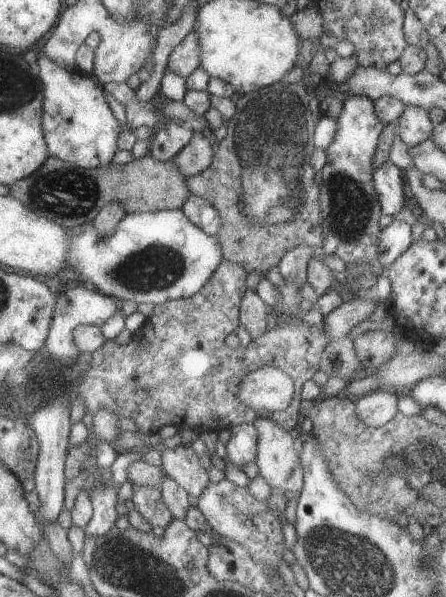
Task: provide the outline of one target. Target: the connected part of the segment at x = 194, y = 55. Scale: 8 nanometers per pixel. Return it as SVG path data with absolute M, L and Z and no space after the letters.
M197 27L175 48L169 58L169 68L188 78L199 66L200 62L200 37Z

